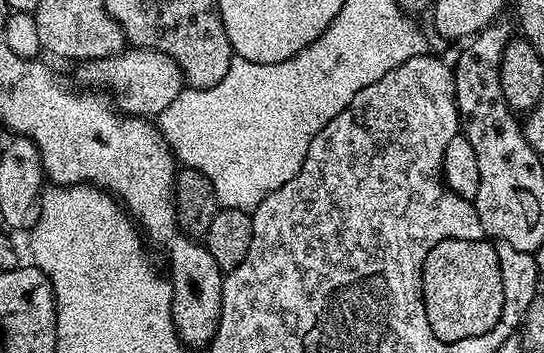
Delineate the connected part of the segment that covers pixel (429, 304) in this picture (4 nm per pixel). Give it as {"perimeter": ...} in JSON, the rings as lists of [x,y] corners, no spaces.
{"perimeter":[[[456,242],[452,254],[456,254],[452,270],[444,270],[444,266],[448,266],[444,258],[428,258],[428,266],[424,267],[427,320],[435,314],[472,314],[472,318],[480,318],[480,326],[493,328],[505,302],[504,284],[496,260],[498,256],[491,247],[478,242]]]}

